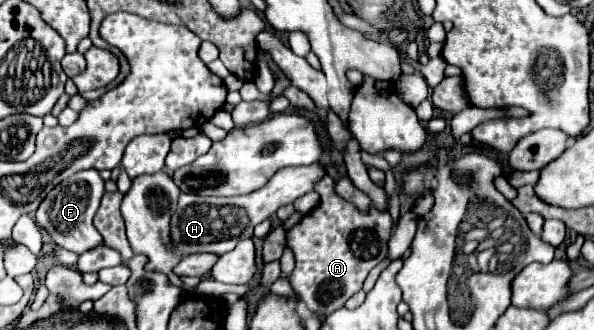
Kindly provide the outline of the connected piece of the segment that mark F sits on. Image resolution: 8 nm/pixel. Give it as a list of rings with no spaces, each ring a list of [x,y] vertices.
[[[95,169],[75,173],[67,181],[59,183],[41,201],[41,205],[37,209],[37,215],[35,215],[35,221],[37,221],[39,227],[43,227],[51,235],[51,239],[57,247],[81,255],[87,249],[95,249],[95,245],[101,245],[101,235],[93,225],[93,215],[99,207],[99,201],[103,197],[103,193],[105,193],[103,179],[99,177],[99,173]]]

